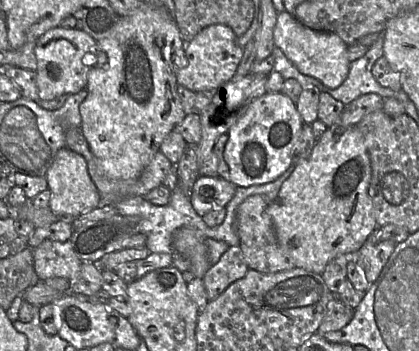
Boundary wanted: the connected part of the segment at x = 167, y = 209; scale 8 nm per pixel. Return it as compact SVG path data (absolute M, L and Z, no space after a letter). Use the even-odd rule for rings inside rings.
M295 155L289 168L280 175L277 179L270 183L263 185L255 185L250 187L236 187L234 197L225 206L226 216L223 222L215 227L208 227L202 217L196 213L191 204L191 193L185 192L180 184L171 191L170 200L166 205L159 206L153 205L148 202L143 196L130 196L117 201L113 206L116 208L119 214L129 215L136 218L140 218L140 233L143 233L147 237L146 247L149 251L154 253L166 253L172 255L175 250L172 246L173 233L182 227L189 227L194 229L204 239L214 239L227 243L231 246L239 245L239 237L235 227L236 210L241 202L251 195L262 196L269 204L272 203L278 193L284 181L291 175L294 168L297 165L297 159Z

